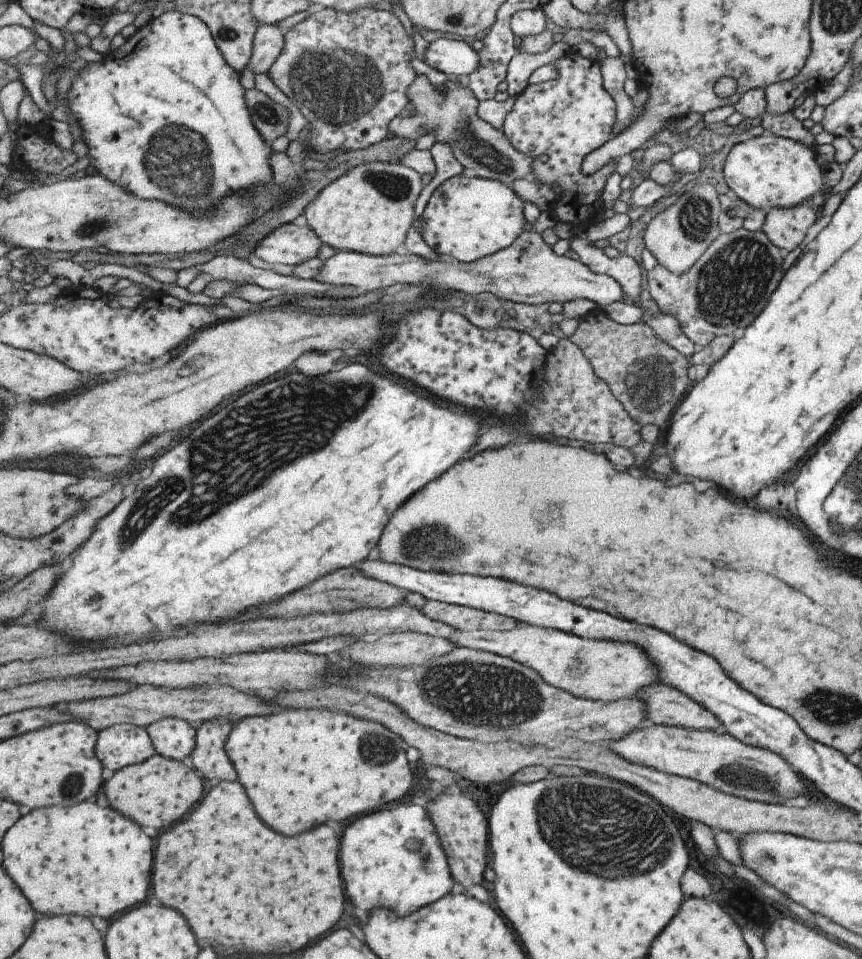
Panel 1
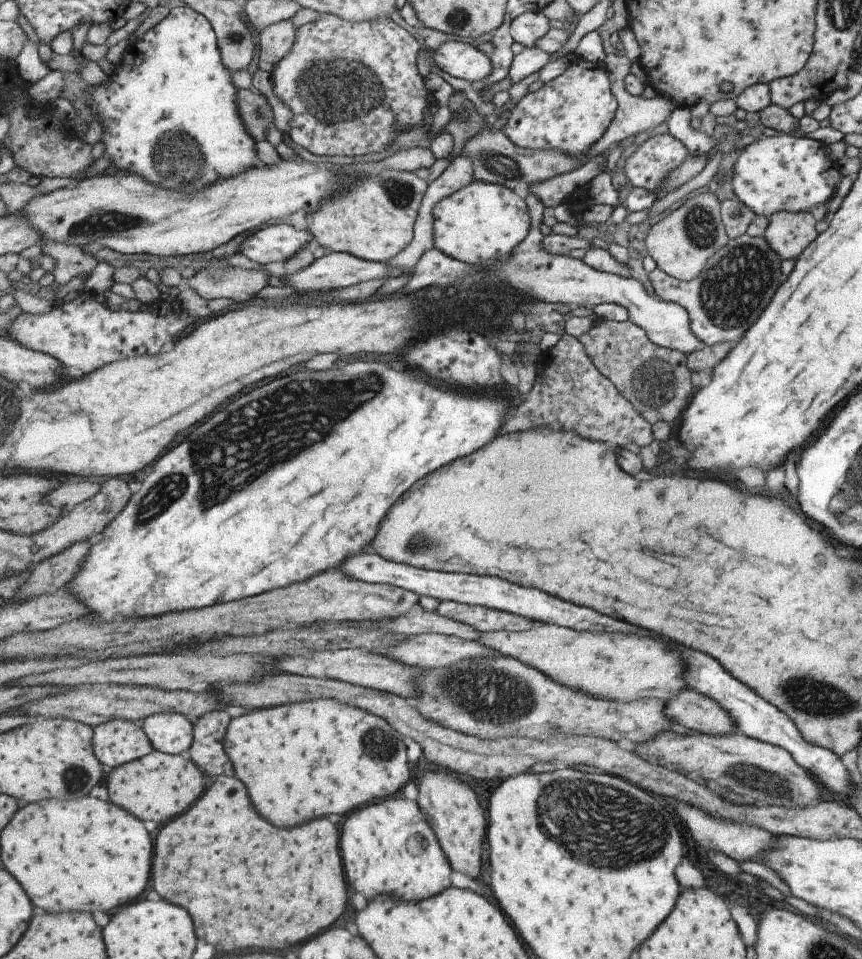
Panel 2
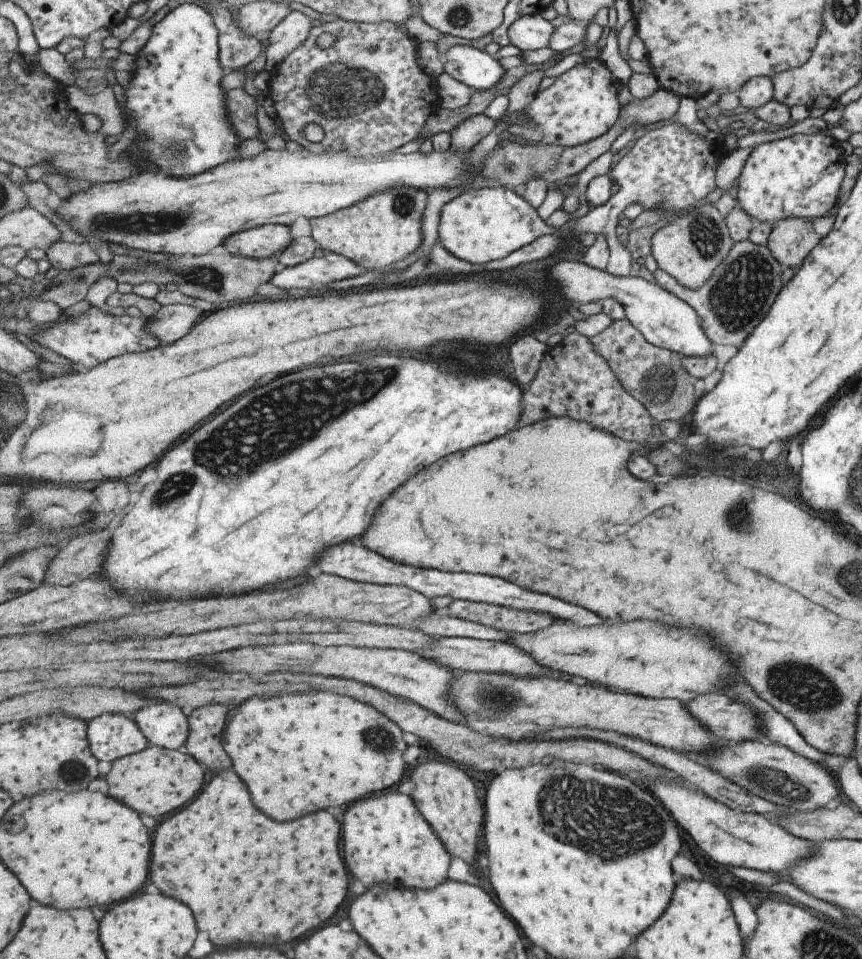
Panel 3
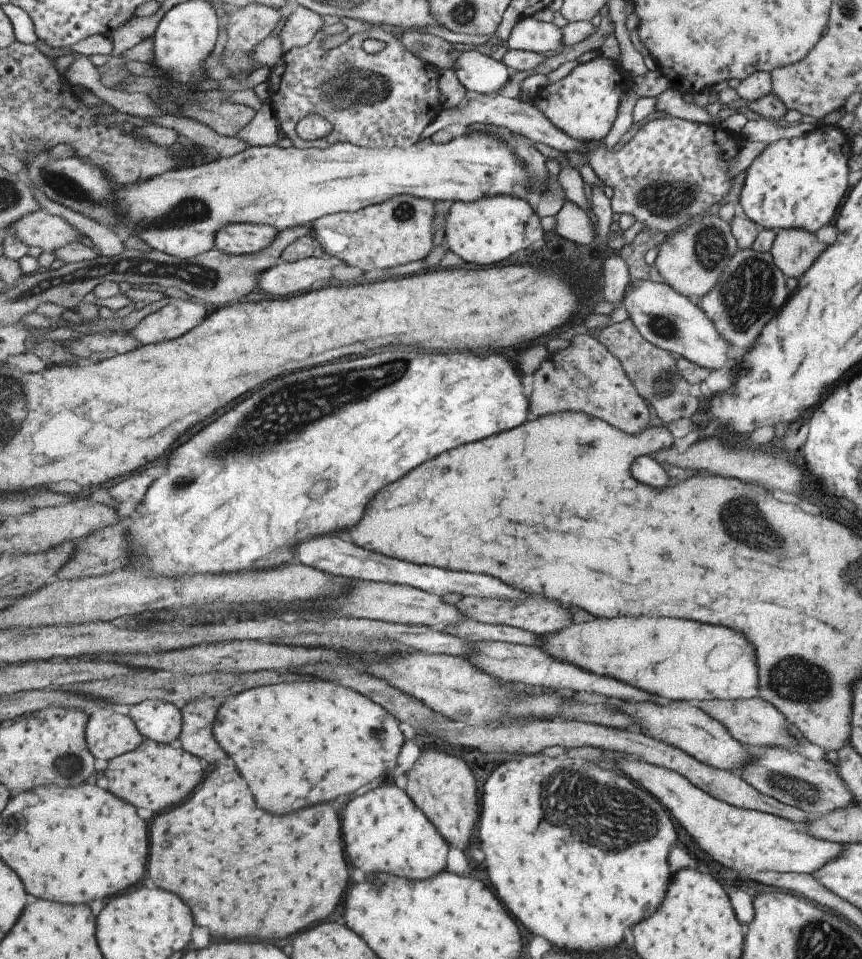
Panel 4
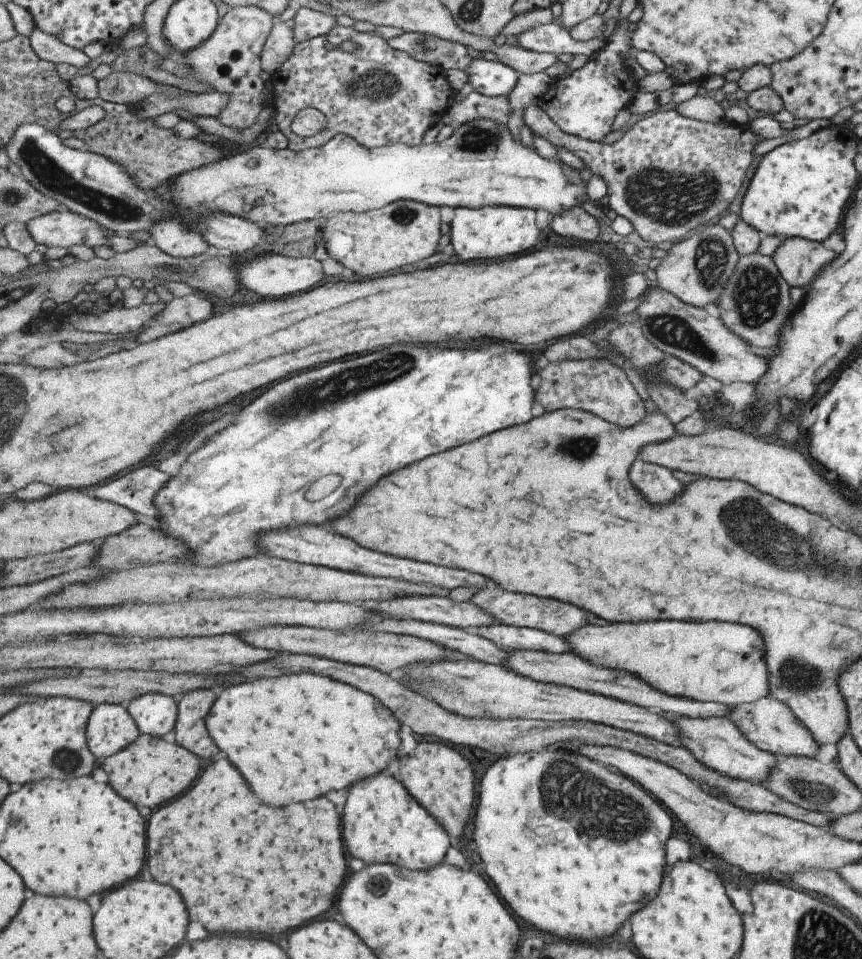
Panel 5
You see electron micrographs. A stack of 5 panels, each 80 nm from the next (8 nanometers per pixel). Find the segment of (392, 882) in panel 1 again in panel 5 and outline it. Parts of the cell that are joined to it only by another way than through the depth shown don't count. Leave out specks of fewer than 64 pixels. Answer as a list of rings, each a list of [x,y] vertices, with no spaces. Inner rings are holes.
[[[379,774],[373,780],[355,784],[353,792],[345,806],[345,842],[349,844],[349,852],[363,860],[365,864],[396,864],[412,871],[429,870],[439,866],[445,857],[453,840],[448,830],[405,788],[401,781]]]

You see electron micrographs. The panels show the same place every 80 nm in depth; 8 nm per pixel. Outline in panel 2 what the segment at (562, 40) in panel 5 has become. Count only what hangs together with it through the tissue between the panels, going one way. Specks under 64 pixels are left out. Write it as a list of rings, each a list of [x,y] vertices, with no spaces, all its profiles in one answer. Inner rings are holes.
[[[529,12],[519,16],[512,24],[515,42],[526,48],[536,47],[537,42],[551,30],[551,22],[544,12]]]

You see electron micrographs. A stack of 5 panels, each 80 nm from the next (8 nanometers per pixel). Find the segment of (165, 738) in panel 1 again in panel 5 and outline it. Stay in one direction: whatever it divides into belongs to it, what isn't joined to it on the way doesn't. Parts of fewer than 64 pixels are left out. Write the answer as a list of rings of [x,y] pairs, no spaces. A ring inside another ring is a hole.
[[[147,693],[132,700],[128,711],[132,713],[142,733],[161,737],[176,730],[179,704],[173,697]]]

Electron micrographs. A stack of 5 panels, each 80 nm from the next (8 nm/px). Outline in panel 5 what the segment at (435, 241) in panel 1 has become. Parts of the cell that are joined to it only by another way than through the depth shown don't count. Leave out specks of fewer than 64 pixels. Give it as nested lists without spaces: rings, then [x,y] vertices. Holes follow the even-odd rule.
[[[487,205],[478,209],[457,207],[451,225],[451,249],[459,260],[499,260],[513,254],[523,254],[539,242],[537,212],[525,207]]]

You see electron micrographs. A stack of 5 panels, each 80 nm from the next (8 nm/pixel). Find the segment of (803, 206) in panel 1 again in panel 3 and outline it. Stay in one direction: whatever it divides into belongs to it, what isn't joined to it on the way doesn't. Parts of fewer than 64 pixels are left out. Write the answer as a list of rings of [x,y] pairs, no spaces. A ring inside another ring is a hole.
[[[785,218],[772,224],[767,236],[766,248],[777,264],[783,268],[795,268],[807,256],[807,252],[819,242],[819,236],[813,232],[811,222],[801,218]]]

